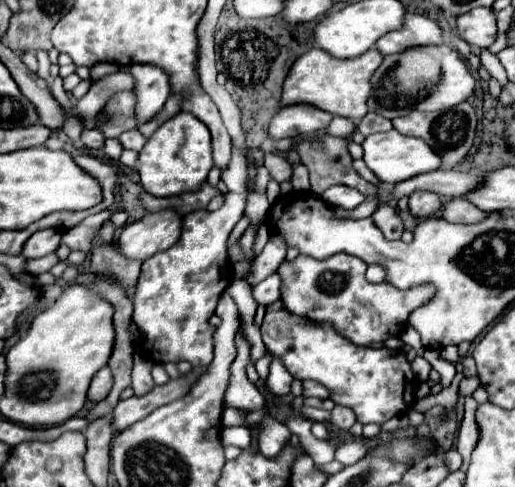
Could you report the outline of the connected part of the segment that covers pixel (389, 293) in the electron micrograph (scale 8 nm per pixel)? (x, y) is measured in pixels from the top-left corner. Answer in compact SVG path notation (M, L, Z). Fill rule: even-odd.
M299 254L291 262L283 260L277 268L277 274L281 276L281 300L291 314L311 322L329 322L335 332L359 346L401 336L411 310L427 302L433 288L417 286L403 291L385 282L371 284L365 278L365 268L365 262L351 254L335 254L327 260Z

